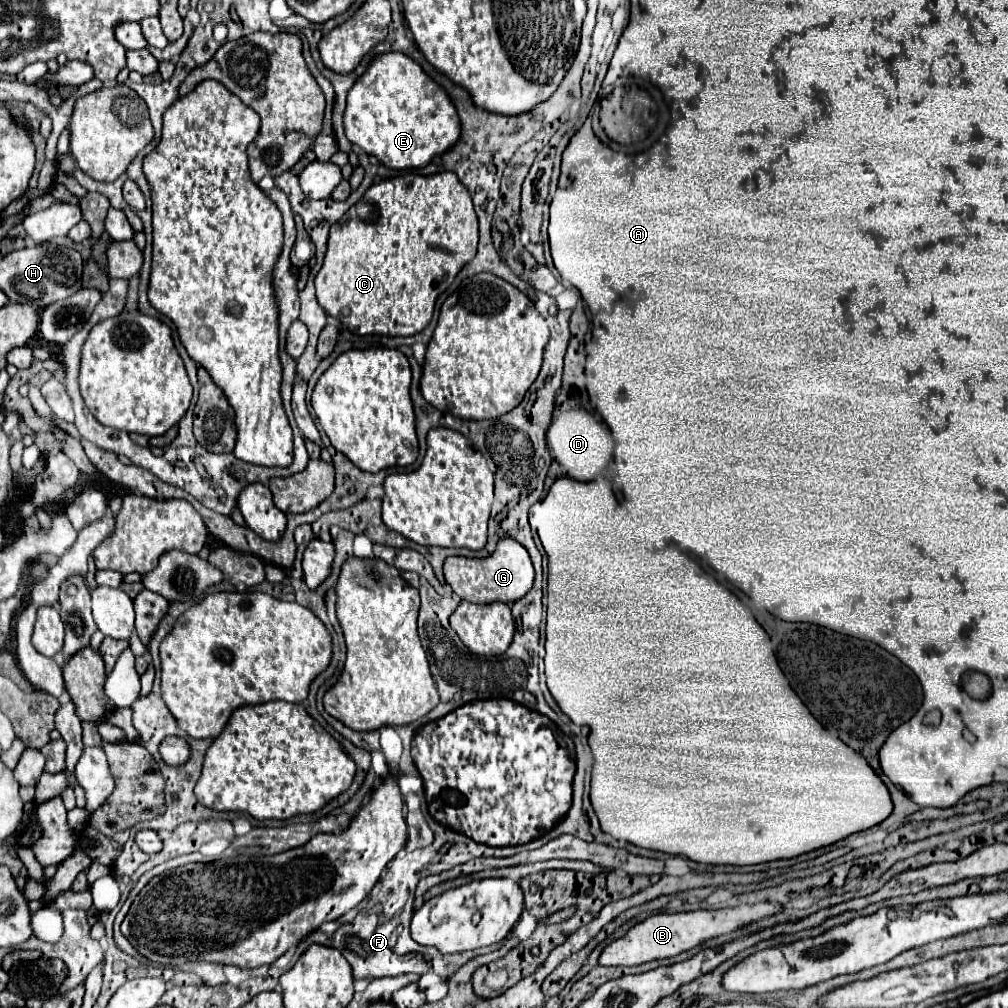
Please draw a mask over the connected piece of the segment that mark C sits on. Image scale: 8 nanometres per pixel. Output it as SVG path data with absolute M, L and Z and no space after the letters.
M440 171L434 175L423 175L415 173L404 173L395 177L383 179L377 185L371 185L365 195L339 219L339 223L335 227L331 227L329 231L329 241L327 241L327 253L323 259L323 267L315 277L315 289L317 289L317 301L319 305L335 319L339 319L351 333L357 335L415 335L419 331L423 331L431 317L433 317L433 307L435 307L435 299L439 297L439 293L443 293L453 279L457 277L457 273L461 271L461 267L471 261L477 253L477 241L479 241L479 231L477 231L477 215L473 211L473 203L469 197L467 187L455 177L453 171Z

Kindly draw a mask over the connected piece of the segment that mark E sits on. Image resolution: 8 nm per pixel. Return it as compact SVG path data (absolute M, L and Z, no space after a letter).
M399 51L375 55L367 71L355 81L347 95L343 115L345 135L353 145L359 145L367 155L377 157L389 169L419 169L425 167L435 155L447 151L459 139L459 117L447 93L431 81L419 63Z

